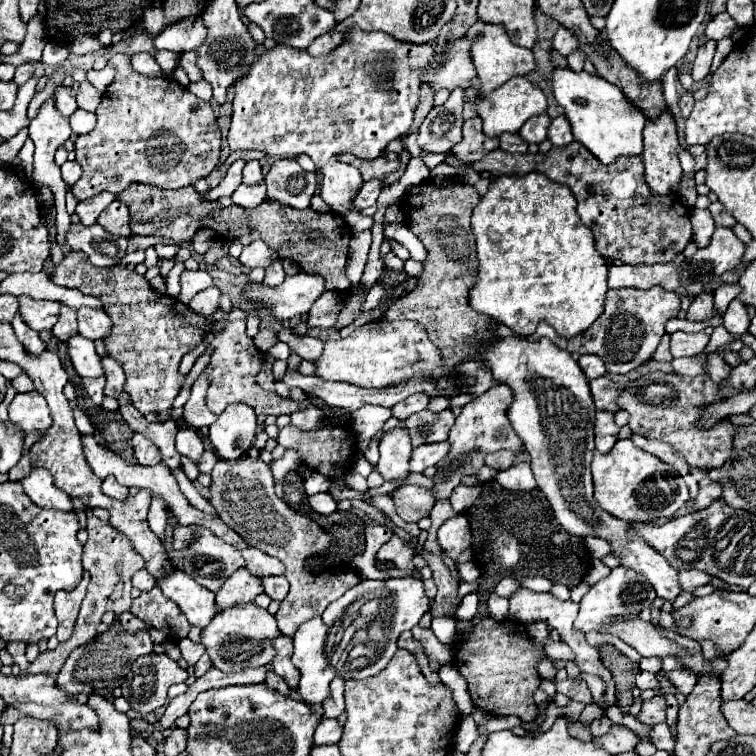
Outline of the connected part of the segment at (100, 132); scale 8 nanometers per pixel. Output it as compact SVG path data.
M113 54L109 64L115 68L115 80L105 90L101 106L97 108L97 126L75 140L77 162L83 168L81 178L73 184L71 192L77 200L87 200L99 192L121 192L129 184L149 184L159 188L183 188L199 178L205 178L219 160L221 132L215 122L209 102L197 100L187 88L183 90L175 80L163 82L161 78L147 78L131 68L131 58L127 54Z

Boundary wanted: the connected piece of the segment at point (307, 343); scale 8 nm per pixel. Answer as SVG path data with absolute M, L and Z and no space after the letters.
M283 328L277 332L277 338L285 344L289 344L291 350L295 350L303 360L315 362L323 354L323 340L313 336L295 336L289 328Z

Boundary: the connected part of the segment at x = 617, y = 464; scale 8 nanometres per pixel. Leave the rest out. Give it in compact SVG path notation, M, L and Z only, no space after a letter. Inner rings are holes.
M617 440L609 454L599 454L595 450L591 472L597 504L625 522L671 518L689 500L689 490L683 476L653 454L635 448L631 440Z

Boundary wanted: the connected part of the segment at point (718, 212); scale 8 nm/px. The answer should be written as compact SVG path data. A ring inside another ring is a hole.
M713 202L713 204L709 206L709 210L711 210L713 220L715 220L717 226L735 226L735 218L733 218L729 212L725 212L719 202Z

